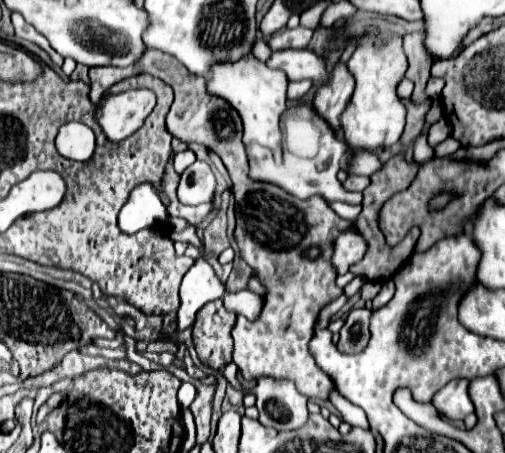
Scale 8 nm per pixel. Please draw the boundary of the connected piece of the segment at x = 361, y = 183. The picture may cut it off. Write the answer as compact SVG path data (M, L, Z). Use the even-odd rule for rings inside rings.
M349 176L345 182L343 182L343 186L347 188L347 190L351 190L351 192L363 192L367 186L369 186L369 178L365 178L365 176Z

